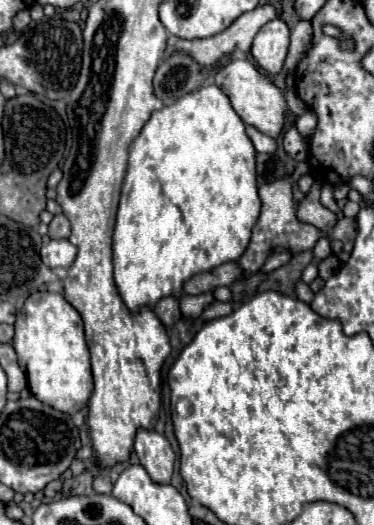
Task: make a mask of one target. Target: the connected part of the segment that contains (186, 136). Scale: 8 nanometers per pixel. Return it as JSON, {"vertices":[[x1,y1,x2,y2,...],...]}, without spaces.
{"vertices":[[210,84,156,110,132,142,112,238,114,282,132,314,144,306,156,306,166,296,180,298,182,284,192,276,224,262,240,260,246,252,250,230,260,214,260,198,256,188,256,150,244,126,228,96]]}

